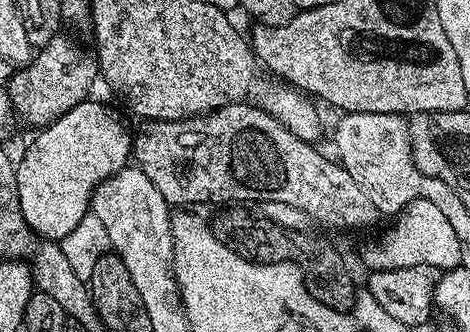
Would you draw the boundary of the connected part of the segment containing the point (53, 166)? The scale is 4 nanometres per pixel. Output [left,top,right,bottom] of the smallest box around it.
[16,100,132,240]

